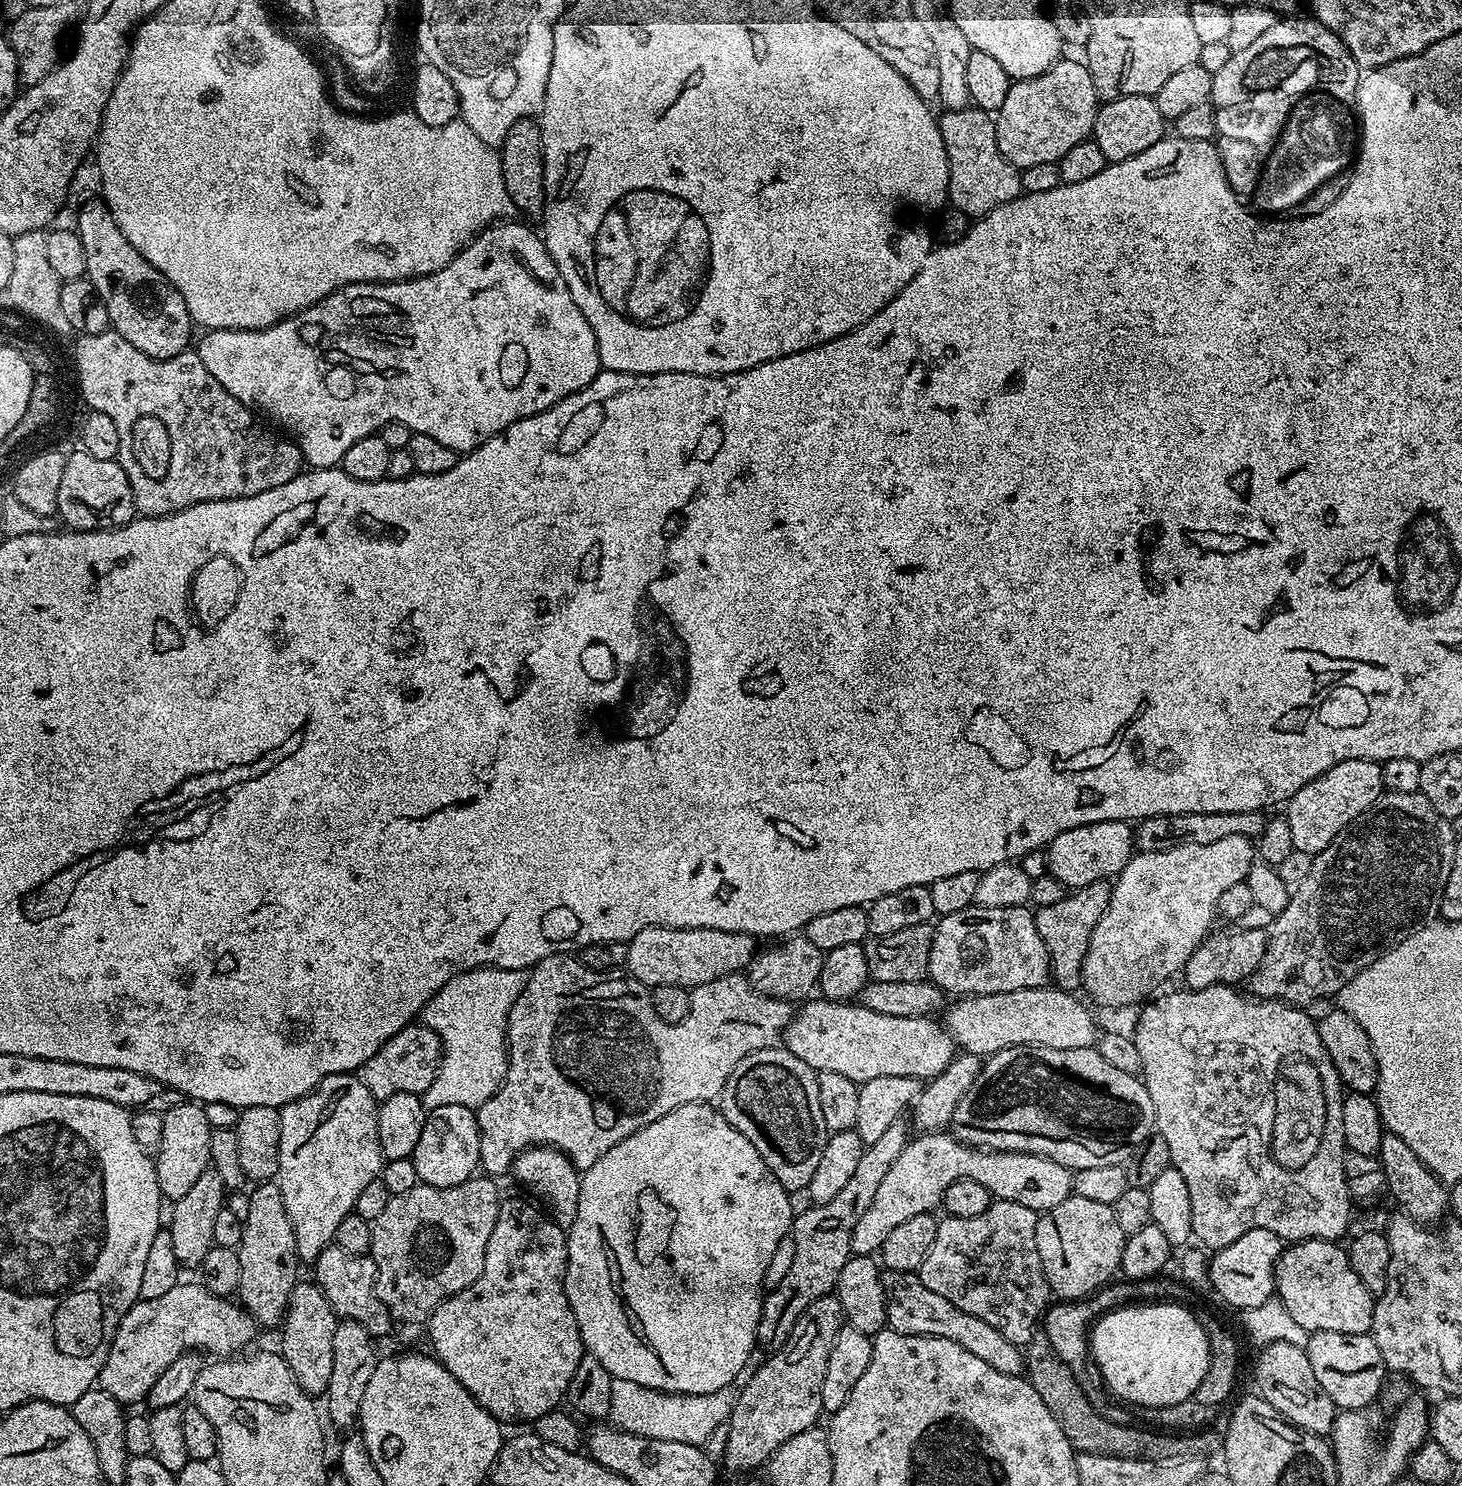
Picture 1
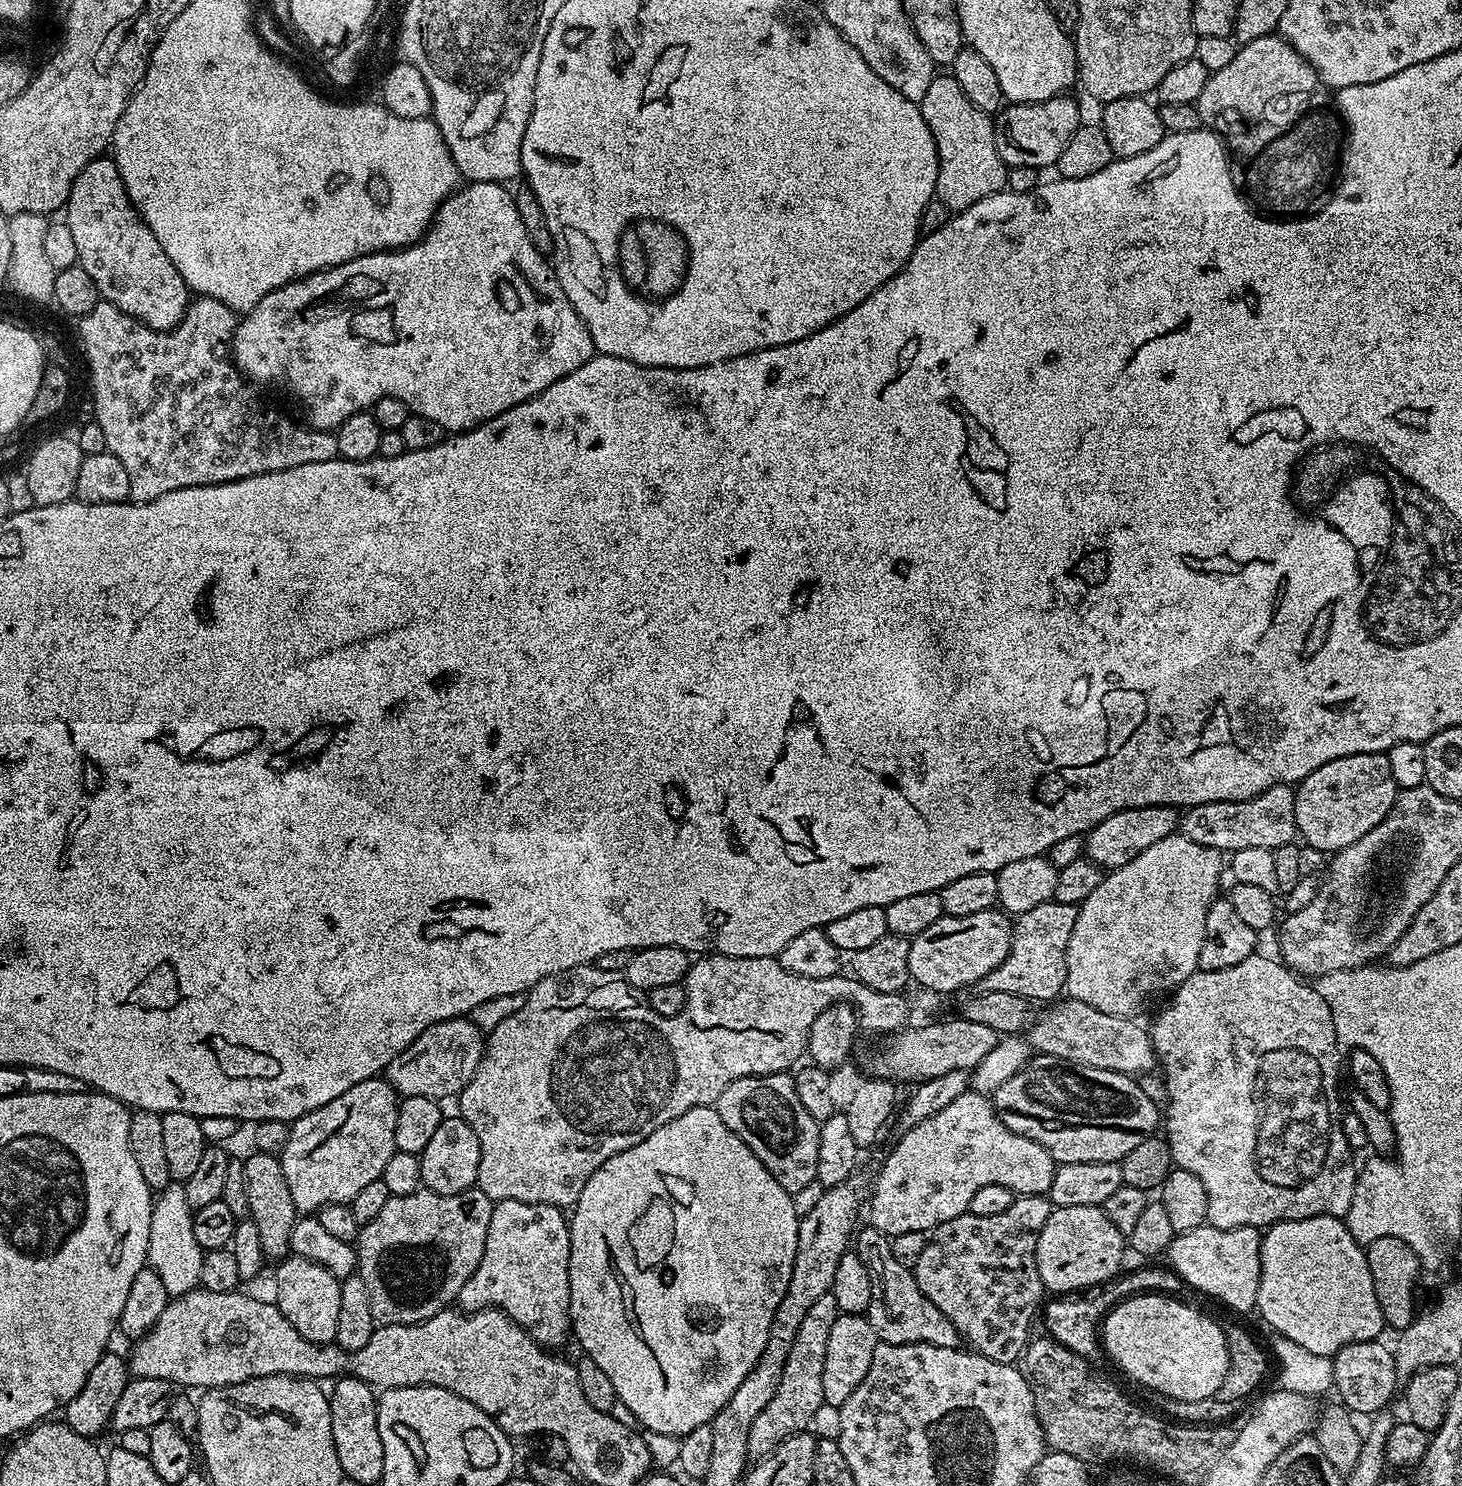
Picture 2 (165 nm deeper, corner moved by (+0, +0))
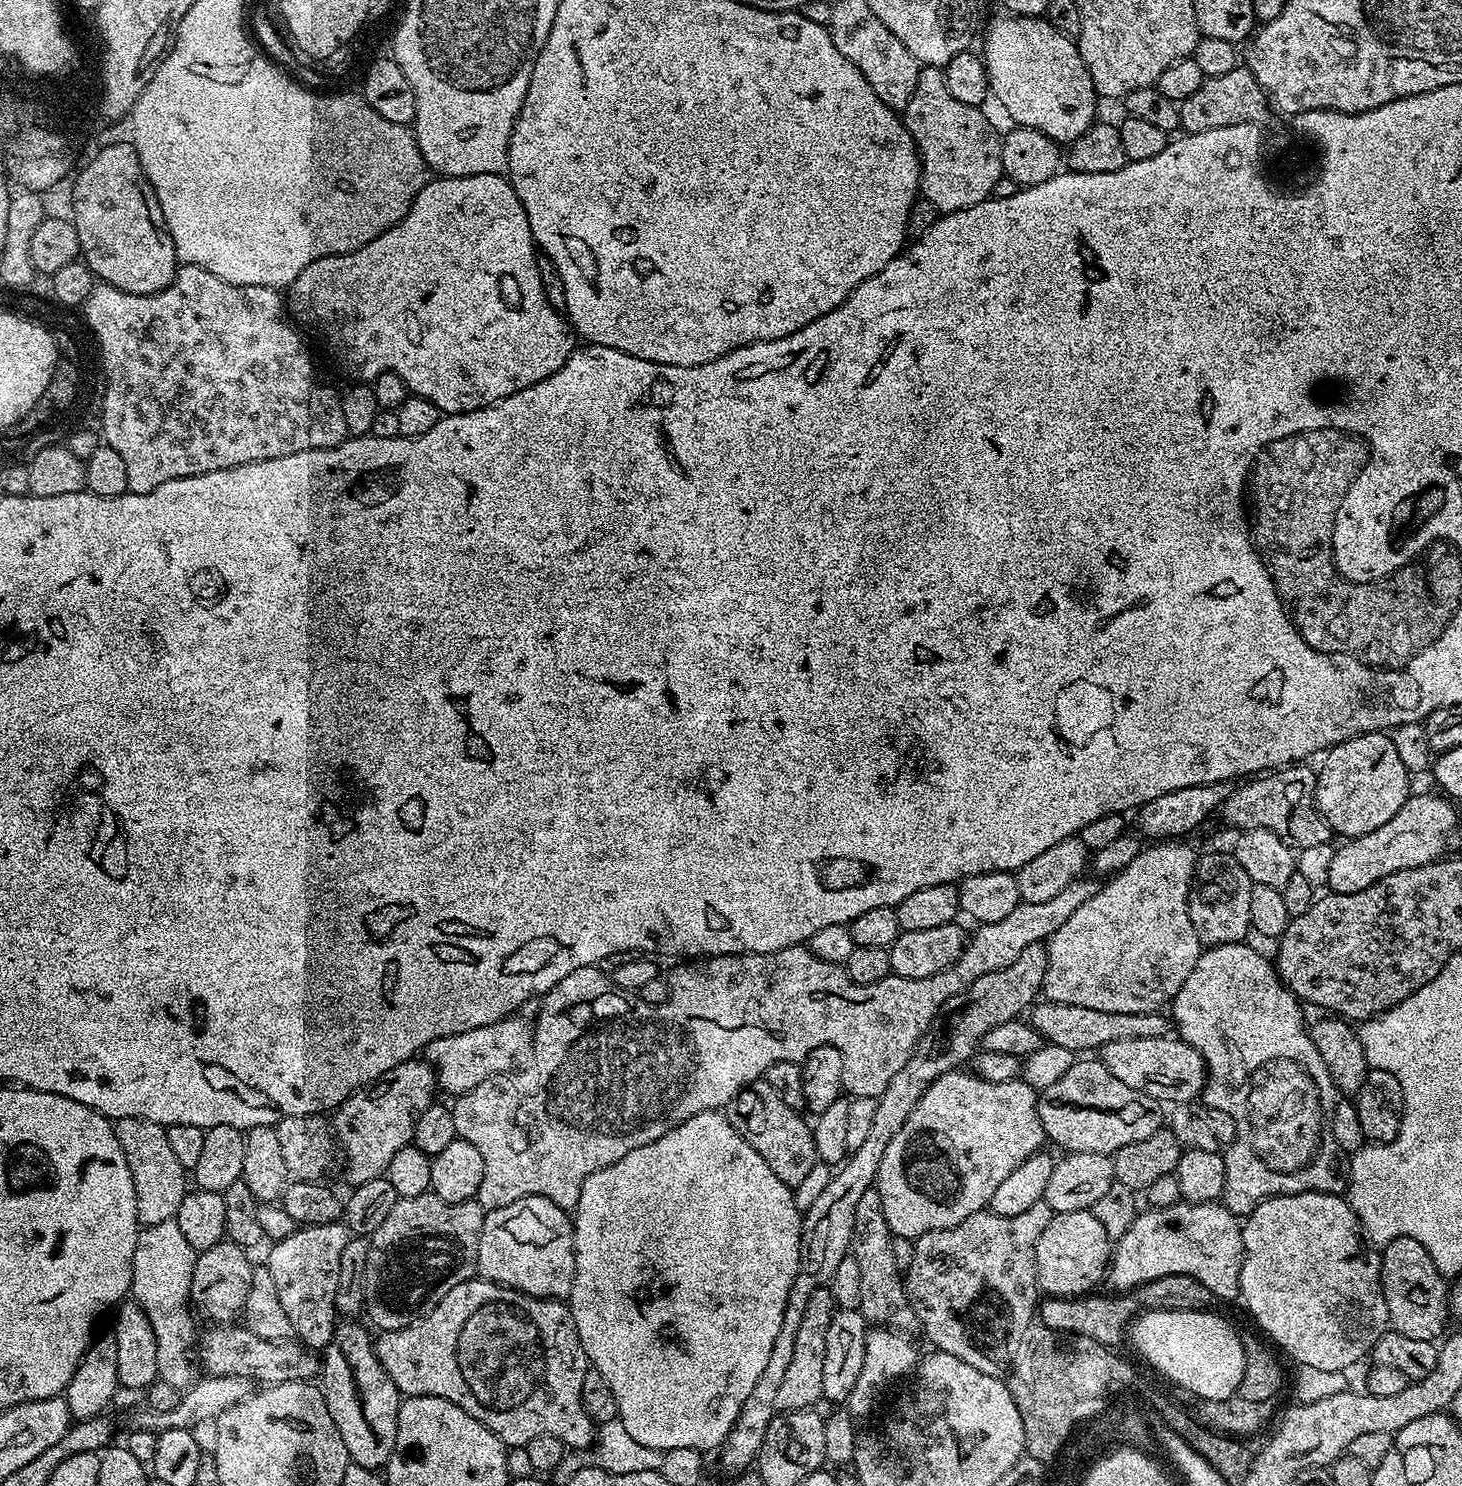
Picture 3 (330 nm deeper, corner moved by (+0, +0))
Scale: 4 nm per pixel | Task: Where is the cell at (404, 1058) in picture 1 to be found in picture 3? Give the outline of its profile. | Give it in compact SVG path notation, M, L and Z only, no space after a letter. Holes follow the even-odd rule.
M505 1018L490 1026L478 1026L462 1034L450 1034L446 1038L431 1040L423 1049L423 1059L436 1070L436 1083L449 1092L452 1098L474 1090L482 1082L501 1078L507 1072L520 1068L532 1060L533 1025L519 1018Z

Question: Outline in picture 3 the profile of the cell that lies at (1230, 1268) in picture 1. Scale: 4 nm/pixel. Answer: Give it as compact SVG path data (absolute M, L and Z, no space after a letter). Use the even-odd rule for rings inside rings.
M1181 1202L1165 1208L1149 1207L1147 1211L1141 1211L1124 1237L1115 1241L1106 1280L1116 1287L1113 1289L1117 1293L1130 1292L1163 1276L1189 1276L1220 1300L1235 1301L1239 1297L1244 1261L1241 1217L1235 1216L1222 1202Z

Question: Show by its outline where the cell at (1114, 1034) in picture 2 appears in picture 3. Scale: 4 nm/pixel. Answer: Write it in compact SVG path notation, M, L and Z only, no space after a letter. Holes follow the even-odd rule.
M1171 1035L1110 1042L1102 1050L1102 1062L1110 1074L1114 1074L1118 1082L1126 1082L1130 1090L1152 1096L1169 1105L1195 1101L1204 1091L1204 1059L1189 1044Z

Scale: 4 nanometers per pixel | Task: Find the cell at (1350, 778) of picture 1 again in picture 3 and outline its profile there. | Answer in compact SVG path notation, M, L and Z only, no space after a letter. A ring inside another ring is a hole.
M1363 732L1327 749L1316 773L1316 809L1340 838L1370 834L1385 822L1390 822L1410 795L1410 774L1402 766L1391 735Z

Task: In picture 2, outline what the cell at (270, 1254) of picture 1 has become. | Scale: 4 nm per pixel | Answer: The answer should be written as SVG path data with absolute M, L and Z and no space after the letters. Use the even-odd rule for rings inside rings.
M259 1150L253 1153L252 1157L244 1160L248 1216L254 1226L258 1226L259 1241L265 1257L269 1261L279 1262L289 1255L290 1230L294 1230L298 1213L294 1198L290 1198L290 1186L286 1186L286 1174L282 1174L279 1155Z

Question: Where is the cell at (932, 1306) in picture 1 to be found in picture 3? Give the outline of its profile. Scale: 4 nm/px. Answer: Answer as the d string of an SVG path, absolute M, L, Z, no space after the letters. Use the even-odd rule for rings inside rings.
M873 1186L862 1194L854 1210L854 1234L850 1255L858 1262L862 1273L862 1298L859 1310L872 1326L887 1326L900 1334L908 1334L917 1327L916 1315L904 1294L904 1278L901 1269L894 1266L891 1254L892 1231L886 1226L886 1214L882 1214L882 1198Z

